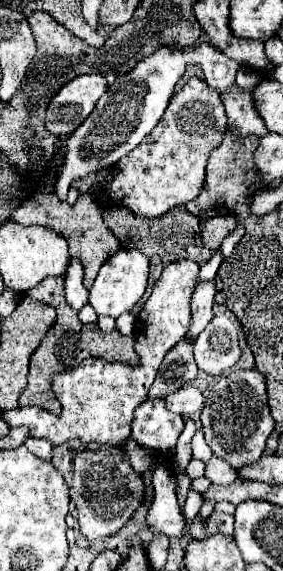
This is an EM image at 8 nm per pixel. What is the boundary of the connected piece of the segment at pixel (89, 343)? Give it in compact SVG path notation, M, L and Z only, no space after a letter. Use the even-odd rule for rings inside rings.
M46 277L46 281L42 281L42 285L36 285L34 289L28 289L30 297L36 297L36 301L48 303L58 311L56 323L52 325L52 329L48 331L48 335L44 337L42 345L38 351L34 351L32 361L30 361L30 373L28 373L28 387L20 397L20 407L28 407L28 405L38 405L54 415L60 415L60 401L56 397L56 393L52 391L52 381L58 373L64 373L68 369L72 369L74 365L78 365L80 361L88 359L88 357L98 357L104 361L118 361L118 363L126 363L126 365L138 365L140 357L134 349L134 337L132 335L122 335L118 329L114 329L114 333L102 333L96 325L84 325L78 319L78 311L74 311L64 297L64 277Z

